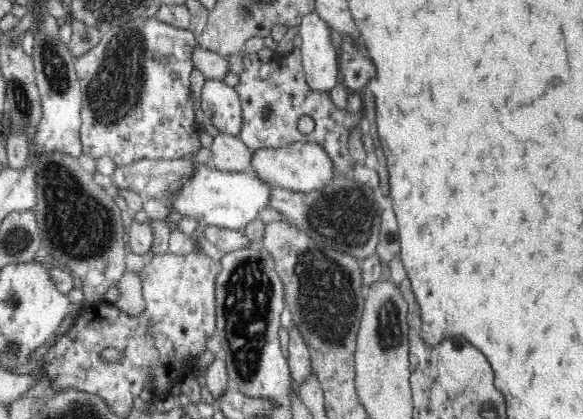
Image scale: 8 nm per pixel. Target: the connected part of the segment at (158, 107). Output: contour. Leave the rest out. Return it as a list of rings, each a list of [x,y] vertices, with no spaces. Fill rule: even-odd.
[[[155,16],[145,18],[134,18],[132,21],[123,23],[119,26],[111,27],[103,31],[101,41],[98,42],[90,51],[76,58],[75,70],[81,87],[81,128],[80,139],[82,151],[90,157],[111,157],[116,165],[134,165],[138,161],[153,161],[168,159],[180,159],[189,153],[198,151],[202,146],[199,135],[203,131],[202,123],[196,122],[194,115],[194,102],[190,90],[190,72],[195,69],[191,58],[194,46],[197,43],[198,35],[192,34],[189,30],[176,29],[168,23],[158,20]]]

